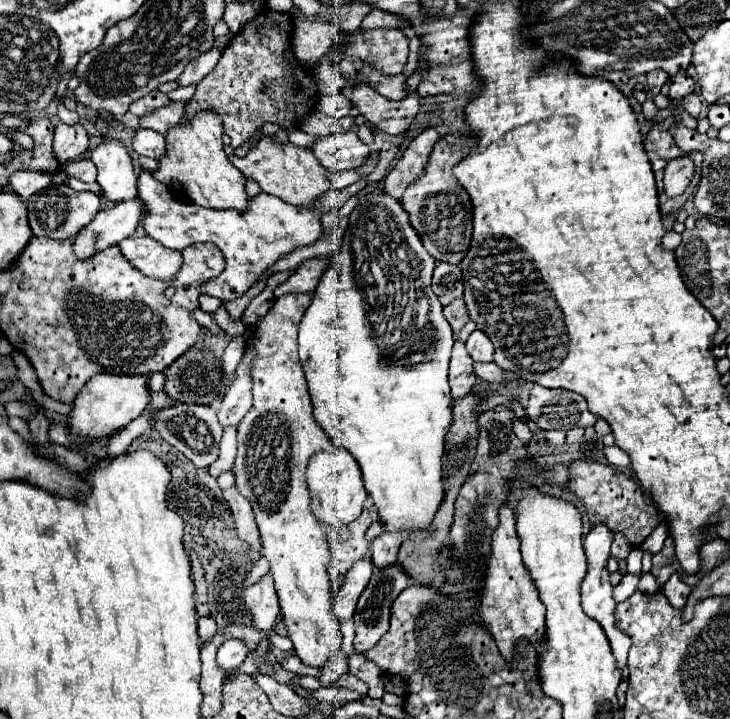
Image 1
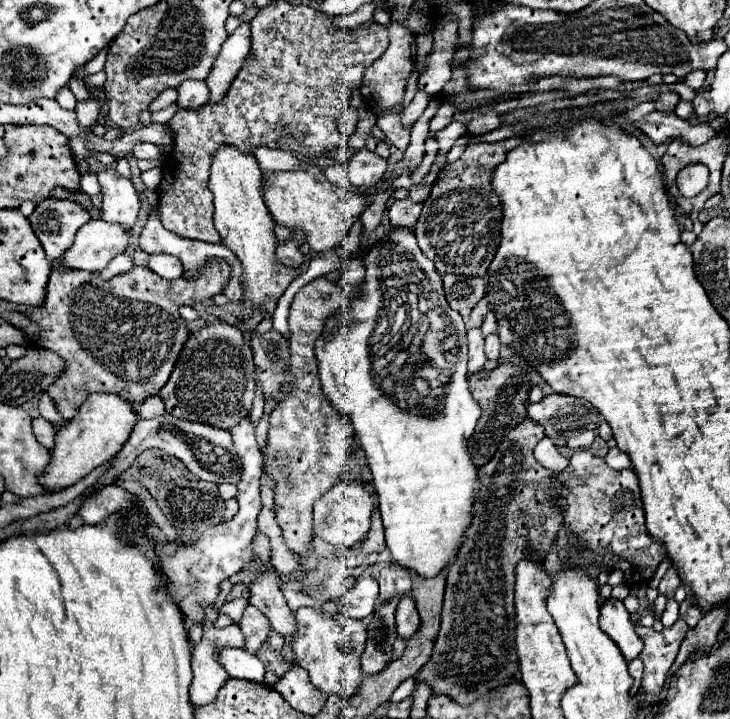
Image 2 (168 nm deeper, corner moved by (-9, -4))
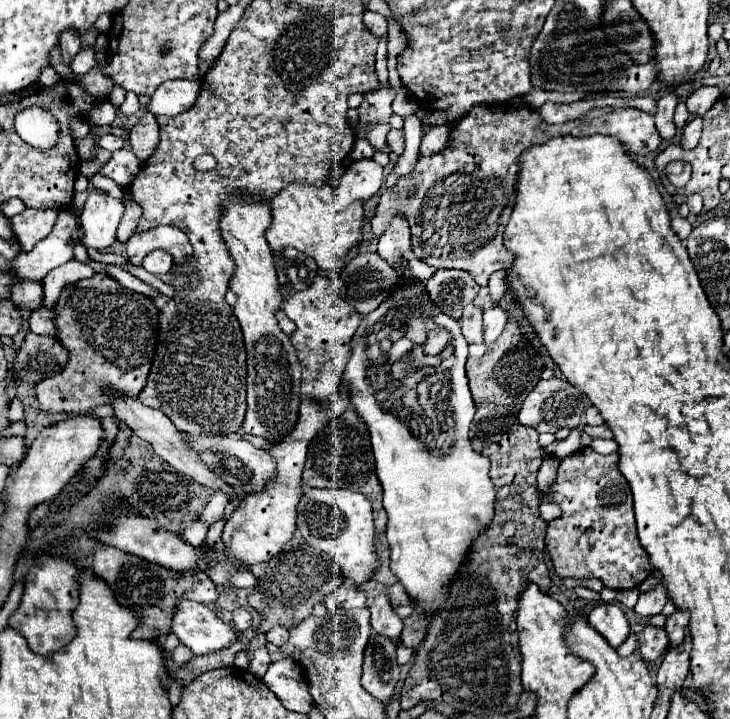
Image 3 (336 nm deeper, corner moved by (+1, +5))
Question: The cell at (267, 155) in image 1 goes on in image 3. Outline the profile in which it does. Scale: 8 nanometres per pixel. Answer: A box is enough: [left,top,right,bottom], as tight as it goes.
[266,182,364,272]

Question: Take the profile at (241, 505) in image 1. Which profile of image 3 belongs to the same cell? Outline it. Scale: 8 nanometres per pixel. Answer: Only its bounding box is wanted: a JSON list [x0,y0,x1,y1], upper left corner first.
[266,626,288,646]

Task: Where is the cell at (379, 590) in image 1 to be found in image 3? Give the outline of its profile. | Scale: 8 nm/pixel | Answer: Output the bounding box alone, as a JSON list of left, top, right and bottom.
[362,634,400,702]

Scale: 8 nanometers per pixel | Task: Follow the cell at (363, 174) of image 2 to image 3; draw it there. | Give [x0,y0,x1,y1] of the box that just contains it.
[334,158,384,208]

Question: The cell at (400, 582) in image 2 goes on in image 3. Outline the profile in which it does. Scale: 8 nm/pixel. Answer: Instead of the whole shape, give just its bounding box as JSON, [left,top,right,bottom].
[370,588,402,640]

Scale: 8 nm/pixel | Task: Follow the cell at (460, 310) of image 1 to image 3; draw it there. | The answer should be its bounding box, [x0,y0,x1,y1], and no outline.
[472,288,494,310]

